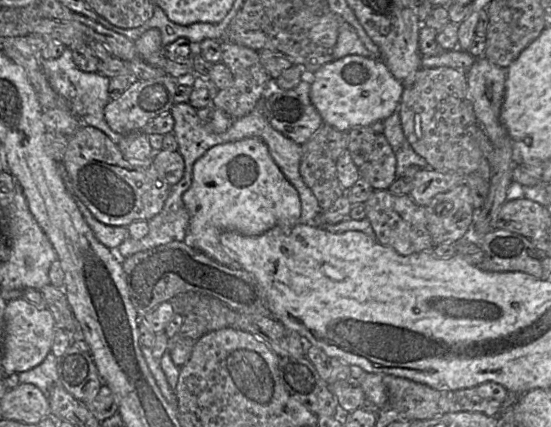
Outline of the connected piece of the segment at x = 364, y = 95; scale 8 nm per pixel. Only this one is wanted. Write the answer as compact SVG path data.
M346 55L324 64L313 74L310 100L324 123L336 130L348 132L355 127L370 126L376 121L384 121L398 109L402 92L402 83L392 75L381 59Z

